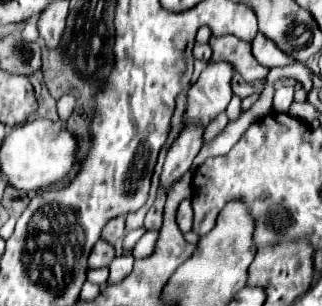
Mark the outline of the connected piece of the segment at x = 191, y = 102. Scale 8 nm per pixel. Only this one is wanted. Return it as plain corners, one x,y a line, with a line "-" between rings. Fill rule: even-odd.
211,62
203,70
199,80
187,92
187,110
183,114
183,124
191,122
191,124
199,124
201,128
209,126
209,122
215,120
229,106
229,100
233,96
233,92
231,92
231,76
233,76
233,68
227,62

